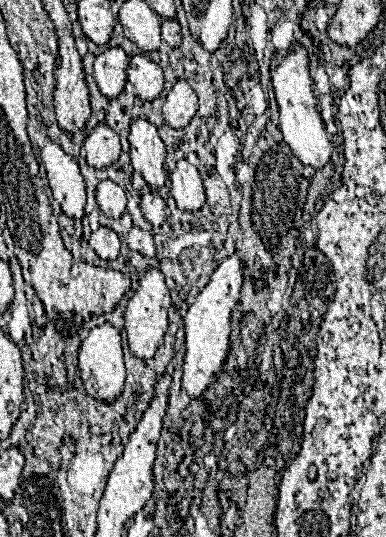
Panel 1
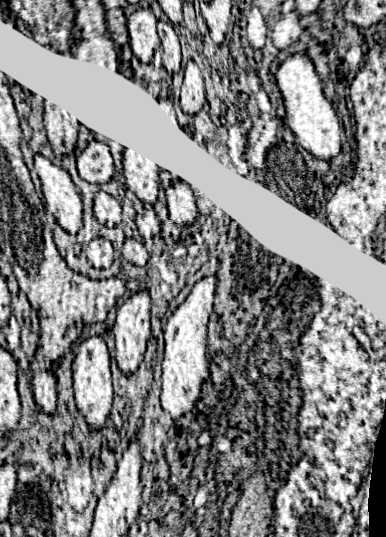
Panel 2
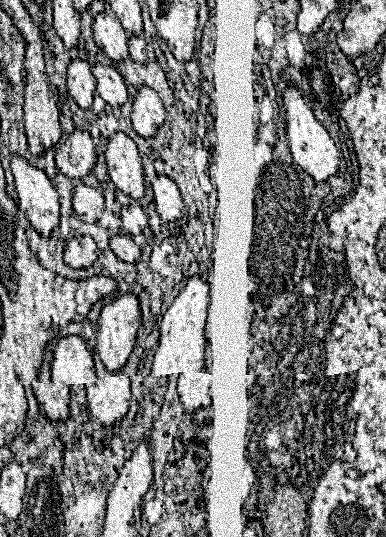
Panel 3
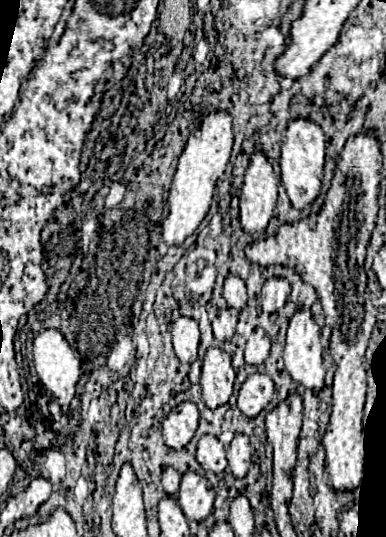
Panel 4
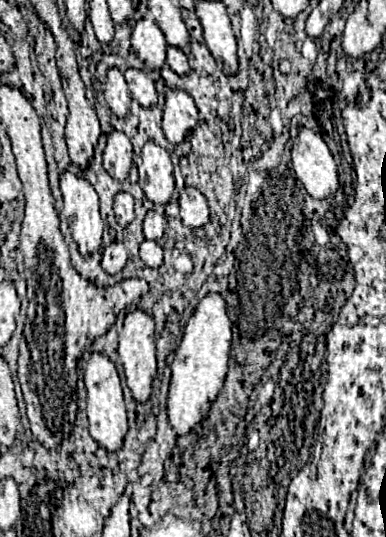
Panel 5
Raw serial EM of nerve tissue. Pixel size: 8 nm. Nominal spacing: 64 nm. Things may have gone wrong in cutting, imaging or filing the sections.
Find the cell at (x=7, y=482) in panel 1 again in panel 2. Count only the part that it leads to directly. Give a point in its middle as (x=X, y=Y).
(x=1, y=485)

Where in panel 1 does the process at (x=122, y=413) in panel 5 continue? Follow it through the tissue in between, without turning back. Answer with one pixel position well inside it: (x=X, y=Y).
(x=101, y=354)

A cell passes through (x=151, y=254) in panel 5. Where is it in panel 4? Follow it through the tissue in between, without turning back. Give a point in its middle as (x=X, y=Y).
(x=234, y=291)

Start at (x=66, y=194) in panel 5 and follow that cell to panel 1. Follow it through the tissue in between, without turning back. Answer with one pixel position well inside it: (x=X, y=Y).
(x=68, y=187)

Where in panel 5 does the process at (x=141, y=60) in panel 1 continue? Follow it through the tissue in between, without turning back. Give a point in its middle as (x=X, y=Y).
(x=143, y=89)

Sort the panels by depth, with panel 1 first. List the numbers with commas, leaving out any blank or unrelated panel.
1, 2, 3, 4, 5

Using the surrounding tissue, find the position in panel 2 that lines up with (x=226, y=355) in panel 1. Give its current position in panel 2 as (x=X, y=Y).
(x=201, y=368)

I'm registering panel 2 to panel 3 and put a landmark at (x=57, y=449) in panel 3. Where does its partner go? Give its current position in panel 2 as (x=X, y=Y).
(x=47, y=458)

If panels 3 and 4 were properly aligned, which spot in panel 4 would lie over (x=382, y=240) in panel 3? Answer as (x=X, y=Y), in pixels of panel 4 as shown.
(x=6, y=269)

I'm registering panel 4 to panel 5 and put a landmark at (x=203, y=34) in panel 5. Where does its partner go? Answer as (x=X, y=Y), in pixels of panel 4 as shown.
(x=141, y=498)

